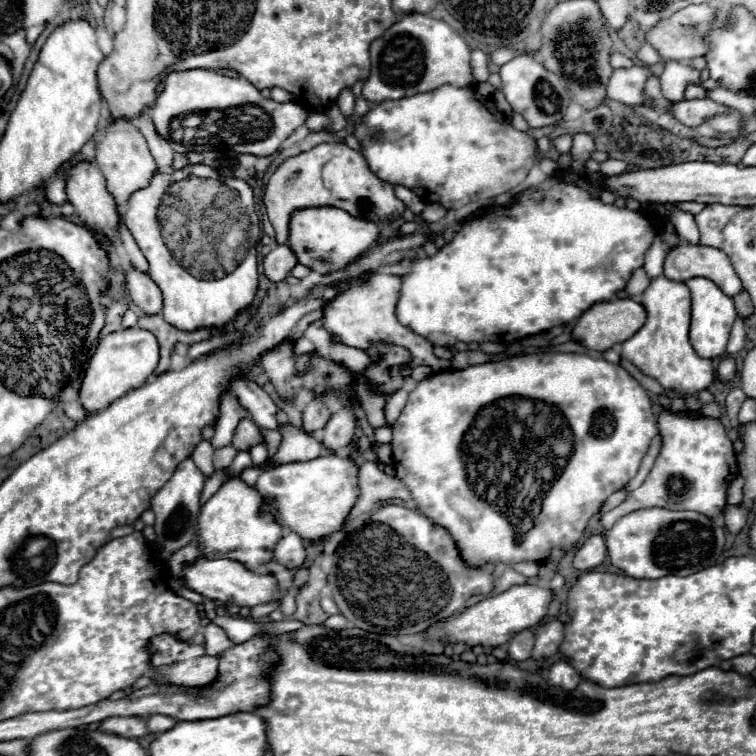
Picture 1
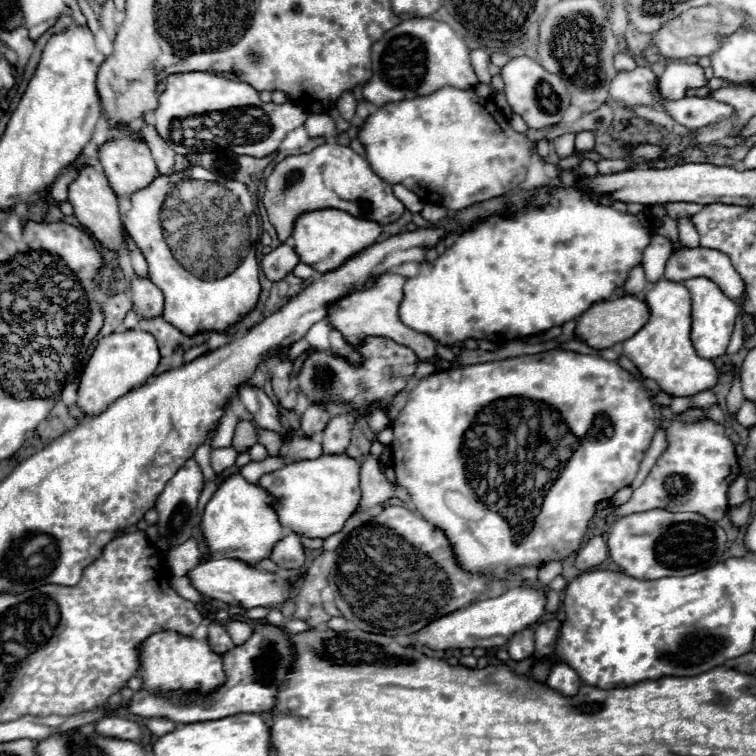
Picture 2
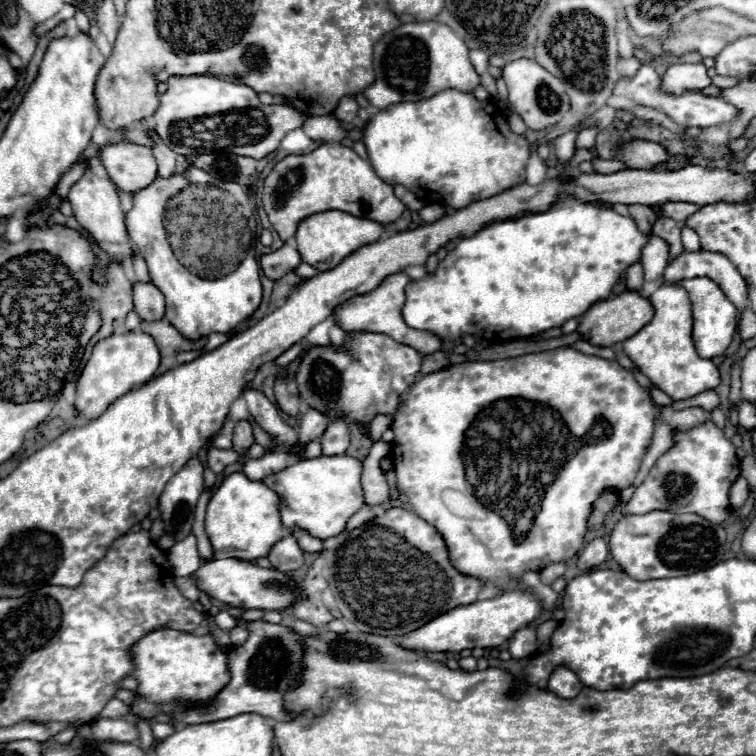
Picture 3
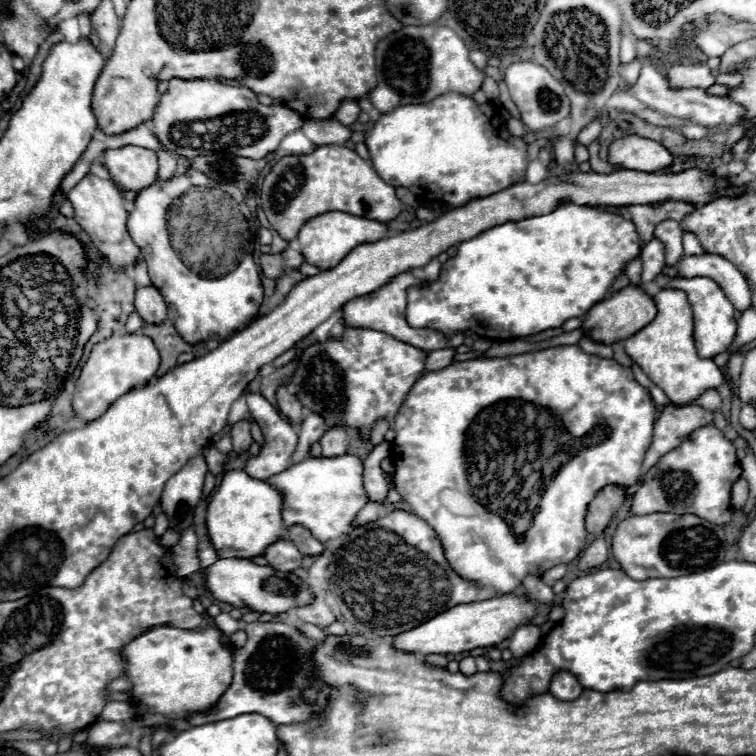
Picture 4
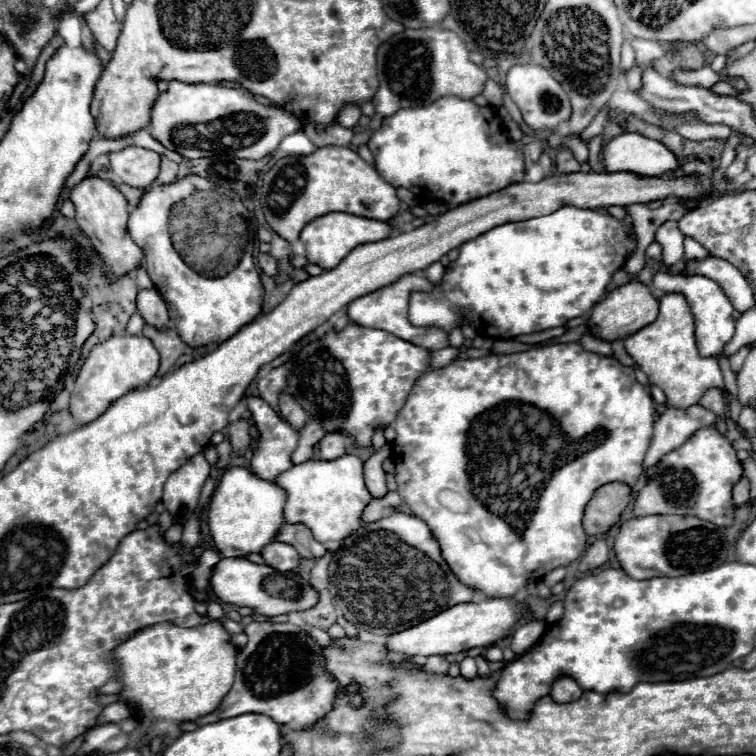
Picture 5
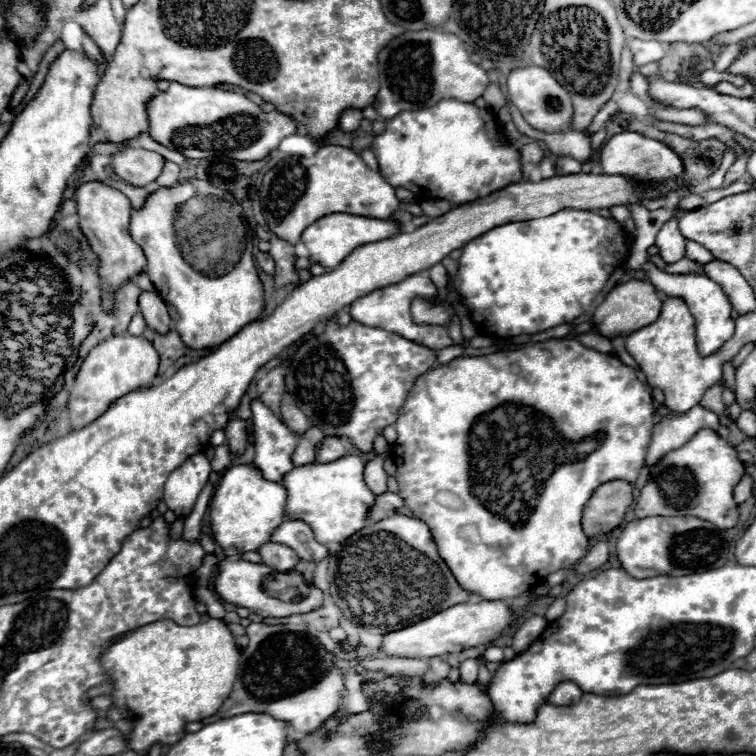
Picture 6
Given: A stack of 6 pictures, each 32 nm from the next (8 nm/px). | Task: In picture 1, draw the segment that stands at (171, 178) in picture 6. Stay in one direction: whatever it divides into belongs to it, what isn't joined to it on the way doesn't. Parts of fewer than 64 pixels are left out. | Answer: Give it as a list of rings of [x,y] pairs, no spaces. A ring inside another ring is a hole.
[[[144,110],[140,114],[140,132],[144,134],[144,138],[148,140],[148,146],[150,146],[150,152],[158,164],[158,170],[160,172],[168,172],[168,168],[172,168],[172,158],[174,158],[174,150],[170,148],[170,144],[156,132],[154,124],[146,118],[148,116],[148,110]]]

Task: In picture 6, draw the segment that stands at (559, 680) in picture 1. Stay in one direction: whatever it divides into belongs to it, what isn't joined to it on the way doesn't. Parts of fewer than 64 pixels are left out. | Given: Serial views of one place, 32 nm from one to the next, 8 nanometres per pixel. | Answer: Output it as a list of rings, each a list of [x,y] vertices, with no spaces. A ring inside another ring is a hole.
[[[560,682],[550,694],[548,702],[556,706],[568,706],[568,704],[578,704],[580,696],[582,696],[582,690],[574,682]]]

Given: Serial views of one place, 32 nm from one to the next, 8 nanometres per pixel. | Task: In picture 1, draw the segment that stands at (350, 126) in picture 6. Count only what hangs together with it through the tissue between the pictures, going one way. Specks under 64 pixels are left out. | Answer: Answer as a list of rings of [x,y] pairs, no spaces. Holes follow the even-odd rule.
[[[344,89],[338,96],[336,102],[339,109],[346,116],[346,118],[352,116],[355,105],[355,96],[351,89]]]

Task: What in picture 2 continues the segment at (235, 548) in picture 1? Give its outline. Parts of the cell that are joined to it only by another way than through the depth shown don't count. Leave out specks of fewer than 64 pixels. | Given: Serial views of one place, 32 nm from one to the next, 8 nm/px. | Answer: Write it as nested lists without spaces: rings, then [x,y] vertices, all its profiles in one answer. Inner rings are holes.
[[[240,474],[228,476],[206,504],[202,516],[202,530],[210,546],[210,558],[236,558],[252,566],[262,558],[268,558],[274,544],[284,538],[284,528],[276,516],[274,504],[276,498],[272,496],[272,492],[264,492],[260,484],[250,484]]]

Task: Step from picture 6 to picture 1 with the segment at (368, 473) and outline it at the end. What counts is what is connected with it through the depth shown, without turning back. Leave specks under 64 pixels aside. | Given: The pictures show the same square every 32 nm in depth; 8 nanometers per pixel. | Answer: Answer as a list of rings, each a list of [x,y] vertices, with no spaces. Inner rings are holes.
[[[368,460],[360,464],[360,498],[354,506],[354,510],[350,512],[348,522],[352,522],[354,518],[358,518],[360,514],[370,512],[376,504],[390,500],[390,498],[400,498],[400,500],[410,500],[410,492],[408,488],[392,476],[386,476],[380,468],[376,460]]]

